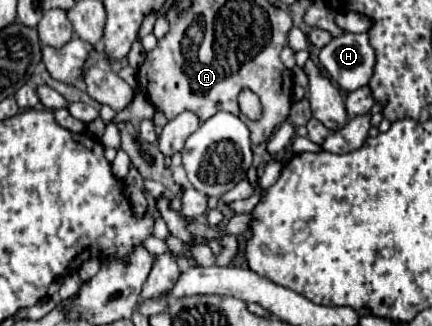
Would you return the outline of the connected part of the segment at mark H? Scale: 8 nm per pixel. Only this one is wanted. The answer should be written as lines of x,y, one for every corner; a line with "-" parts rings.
345,32
321,48
319,64
343,90
353,92
369,84
377,56
367,34

